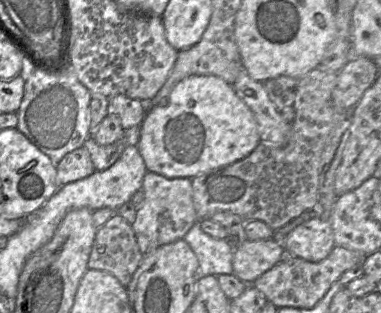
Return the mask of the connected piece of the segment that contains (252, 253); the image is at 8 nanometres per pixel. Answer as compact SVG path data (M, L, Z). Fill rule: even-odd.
M247 239L233 251L233 274L245 283L253 284L279 261L284 249L273 239Z

